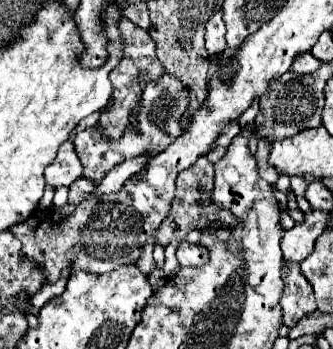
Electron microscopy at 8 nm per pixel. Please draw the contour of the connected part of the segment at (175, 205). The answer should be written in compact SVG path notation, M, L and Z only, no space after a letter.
M199 158L191 168L183 170L177 176L177 190L175 198L171 202L169 216L161 222L161 226L155 230L155 240L163 248L169 246L171 238L185 238L195 228L209 228L209 226L223 226L223 228L235 228L237 218L227 208L219 208L211 194L213 194L213 180L215 180L215 168L207 158Z

